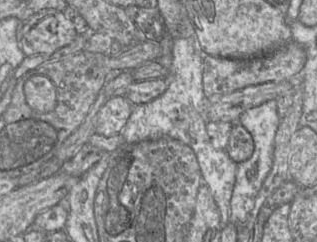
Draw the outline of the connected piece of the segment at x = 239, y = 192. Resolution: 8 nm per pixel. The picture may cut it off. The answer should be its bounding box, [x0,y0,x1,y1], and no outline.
[229,100,281,226]

